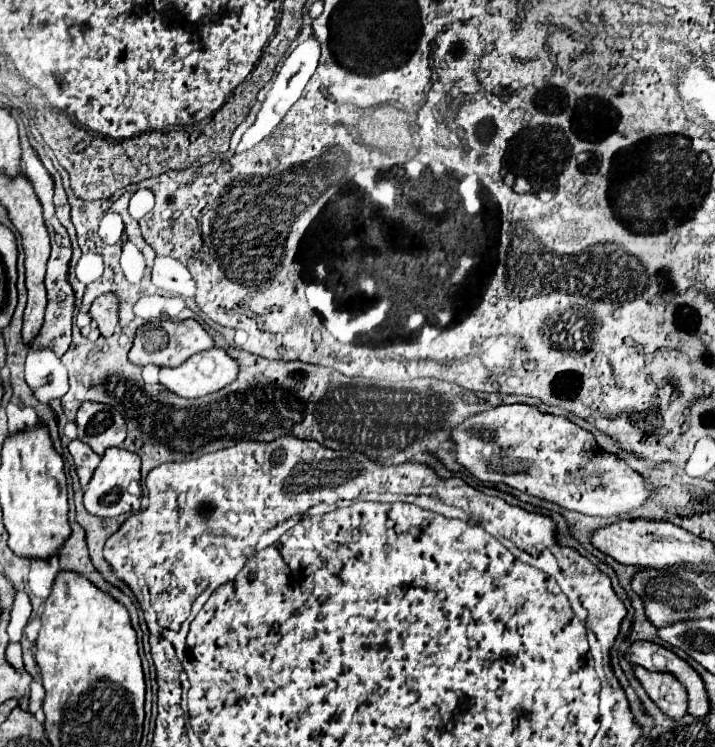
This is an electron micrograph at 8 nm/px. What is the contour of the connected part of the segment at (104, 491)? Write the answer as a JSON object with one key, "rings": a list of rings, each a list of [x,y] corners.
{"rings":[[[108,448],[108,452],[102,456],[102,462],[94,470],[94,476],[84,492],[84,506],[88,512],[94,512],[94,516],[110,518],[118,514],[132,514],[140,510],[142,502],[142,486],[140,486],[140,456],[134,452],[128,452],[124,448]]]}

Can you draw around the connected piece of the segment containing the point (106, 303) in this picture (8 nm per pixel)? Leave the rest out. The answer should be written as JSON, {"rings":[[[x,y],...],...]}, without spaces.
{"rings":[[[108,292],[94,300],[90,314],[92,314],[92,320],[98,324],[98,330],[102,336],[112,336],[116,332],[118,312],[120,312],[120,300],[114,292]]]}

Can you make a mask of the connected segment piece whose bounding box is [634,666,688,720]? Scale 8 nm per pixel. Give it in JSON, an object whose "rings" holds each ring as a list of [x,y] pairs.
{"rings":[[[644,666],[634,668],[648,696],[658,704],[658,708],[674,720],[684,718],[688,712],[688,692],[670,672],[650,672]]]}

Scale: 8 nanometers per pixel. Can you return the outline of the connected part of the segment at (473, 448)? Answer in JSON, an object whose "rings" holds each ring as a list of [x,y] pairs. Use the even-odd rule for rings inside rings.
{"rings":[[[512,404],[484,410],[482,414],[476,414],[468,418],[464,424],[456,426],[452,430],[452,440],[458,462],[466,470],[470,470],[478,480],[504,482],[530,496],[550,500],[566,510],[590,516],[632,516],[634,510],[644,508],[650,500],[648,480],[640,472],[632,470],[624,458],[610,452],[598,452],[594,448],[588,448],[586,442],[596,442],[592,432],[580,428],[566,416],[544,414],[538,410],[538,406]]]}

